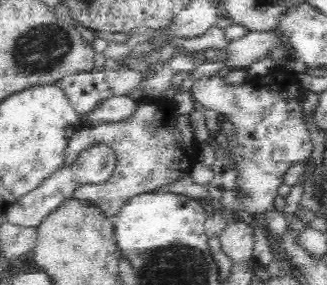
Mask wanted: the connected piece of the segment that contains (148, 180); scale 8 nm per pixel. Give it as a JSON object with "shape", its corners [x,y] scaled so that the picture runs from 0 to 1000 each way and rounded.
{"shape":[[[443,340],[425,354],[422,389],[385,425],[309,432],[235,456],[196,523],[202,575],[223,568],[248,530],[300,505],[327,509],[349,533],[349,593],[324,635],[239,656],[223,698],[297,726],[327,758],[355,754],[401,691],[471,670],[575,614],[606,551],[606,498],[581,442],[581,400],[544,400],[532,361],[498,344]]]}

